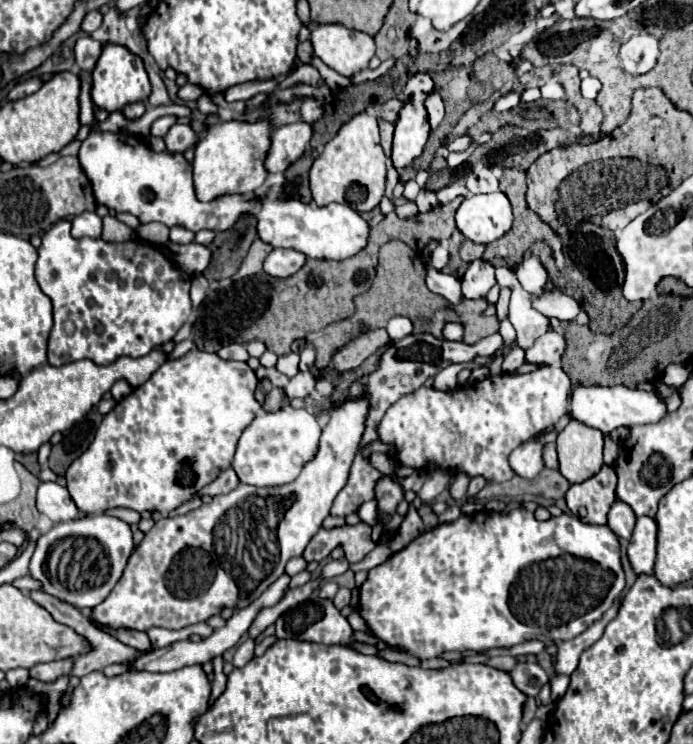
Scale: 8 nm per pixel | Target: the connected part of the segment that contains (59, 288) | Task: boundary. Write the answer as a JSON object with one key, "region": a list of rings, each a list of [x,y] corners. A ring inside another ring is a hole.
{"region":[[[58,221],[56,225],[52,225],[52,229],[48,229],[42,237],[42,245],[38,247],[38,261],[36,261],[36,281],[40,285],[40,289],[50,297],[52,305],[54,305],[54,327],[48,339],[48,363],[50,365],[62,365],[62,363],[72,363],[72,361],[80,361],[80,359],[90,359],[98,365],[108,365],[120,357],[144,357],[148,355],[152,349],[172,341],[172,337],[178,333],[178,329],[186,323],[186,319],[192,313],[192,303],[190,303],[190,275],[182,273],[170,259],[166,259],[162,255],[162,251],[150,243],[144,241],[126,241],[126,243],[106,243],[102,239],[74,239],[70,235],[70,223],[68,221]],[[66,321],[74,323],[74,333],[66,335],[62,331],[62,325]]]}

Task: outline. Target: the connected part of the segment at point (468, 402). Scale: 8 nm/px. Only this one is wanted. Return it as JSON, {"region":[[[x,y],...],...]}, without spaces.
{"region":[[[550,365],[532,373],[514,375],[488,375],[484,381],[474,385],[460,385],[452,391],[438,391],[420,387],[414,393],[400,397],[394,405],[388,407],[386,415],[378,423],[378,439],[382,443],[392,443],[396,449],[396,461],[404,467],[432,471],[434,467],[450,471],[450,473],[466,473],[470,479],[482,475],[488,483],[502,483],[512,479],[516,473],[512,471],[508,457],[510,453],[530,441],[534,435],[544,431],[550,425],[556,425],[562,415],[568,411],[570,397],[570,377],[560,365]]]}

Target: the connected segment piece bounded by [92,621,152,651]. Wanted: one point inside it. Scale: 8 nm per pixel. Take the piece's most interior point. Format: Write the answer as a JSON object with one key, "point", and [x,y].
{"point":[137,639]}

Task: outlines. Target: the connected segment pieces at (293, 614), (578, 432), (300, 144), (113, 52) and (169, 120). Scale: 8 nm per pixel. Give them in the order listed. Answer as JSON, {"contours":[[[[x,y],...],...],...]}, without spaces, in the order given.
{"contours":[[[[312,597],[286,613],[282,613],[276,621],[276,637],[278,639],[296,639],[296,641],[310,641],[310,643],[340,643],[340,645],[350,645],[352,639],[352,627],[348,619],[334,607],[332,599],[320,599]]],[[[570,421],[558,435],[558,459],[560,459],[560,473],[570,483],[582,483],[594,477],[602,461],[604,449],[604,433],[596,429],[588,429],[578,421]]],[[[304,121],[274,129],[270,135],[270,149],[264,159],[264,169],[268,173],[284,173],[296,159],[302,157],[310,137],[312,125]]],[[[108,43],[92,73],[92,101],[96,103],[96,107],[112,113],[112,111],[120,111],[122,107],[126,107],[130,103],[146,101],[148,97],[150,97],[150,81],[148,81],[146,69],[142,65],[142,59],[132,55],[122,45]]],[[[166,115],[166,117],[158,117],[154,123],[152,123],[152,127],[150,127],[150,133],[152,135],[156,135],[156,137],[164,137],[166,133],[168,133],[168,129],[172,127],[172,125],[176,125],[176,117],[172,117],[172,115]]]]}

